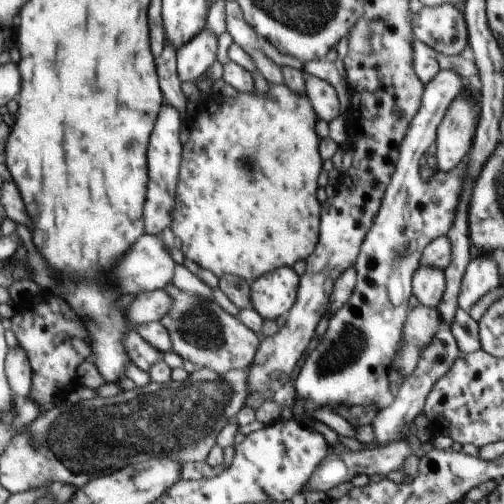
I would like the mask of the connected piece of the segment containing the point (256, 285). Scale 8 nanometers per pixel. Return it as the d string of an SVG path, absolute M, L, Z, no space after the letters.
M281 267L265 273L263 276L256 278L255 281L250 282L250 306L253 307L262 320L273 320L277 316L287 314L296 302L295 294L299 292L297 286L297 274L291 268Z

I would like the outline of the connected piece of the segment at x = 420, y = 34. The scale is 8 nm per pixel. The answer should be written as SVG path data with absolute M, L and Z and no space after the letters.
M452 4L422 7L413 13L412 33L437 54L447 56L459 55L468 44L461 8Z

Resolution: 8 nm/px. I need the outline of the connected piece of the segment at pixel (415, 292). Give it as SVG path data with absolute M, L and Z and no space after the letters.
M420 265L412 276L412 295L423 306L436 307L444 291L444 284L443 270Z

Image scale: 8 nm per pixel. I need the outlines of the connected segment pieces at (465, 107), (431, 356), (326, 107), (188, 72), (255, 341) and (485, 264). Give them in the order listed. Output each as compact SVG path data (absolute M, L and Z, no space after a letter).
M461 90L451 102L451 106L440 125L436 128L437 170L448 171L462 164L472 148L472 140L479 124L479 110L468 94Z
M443 322L439 323L438 331L432 336L432 339L422 348L419 360L415 368L407 375L403 382L397 386L394 391L394 399L384 409L378 409L371 422L372 430L375 435L372 446L379 446L400 439L399 432L407 423L412 422L413 418L422 412L425 399L429 391L444 374L447 374L449 368L454 363L458 355L458 348L451 334L450 328Z
M305 74L304 91L312 103L312 109L316 110L317 116L326 122L340 114L338 109L338 98L335 89L323 79Z
M205 26L191 41L176 50L176 73L180 82L195 82L216 59L216 37Z
M172 282L163 290L171 299L170 309L160 318L172 346L172 352L182 360L199 367L208 367L217 374L243 369L251 364L259 348L259 336L250 331L236 316L229 315L215 301L183 292Z
M474 252L465 267L457 295L458 307L461 310L468 313L481 296L500 286L496 263L495 253Z

